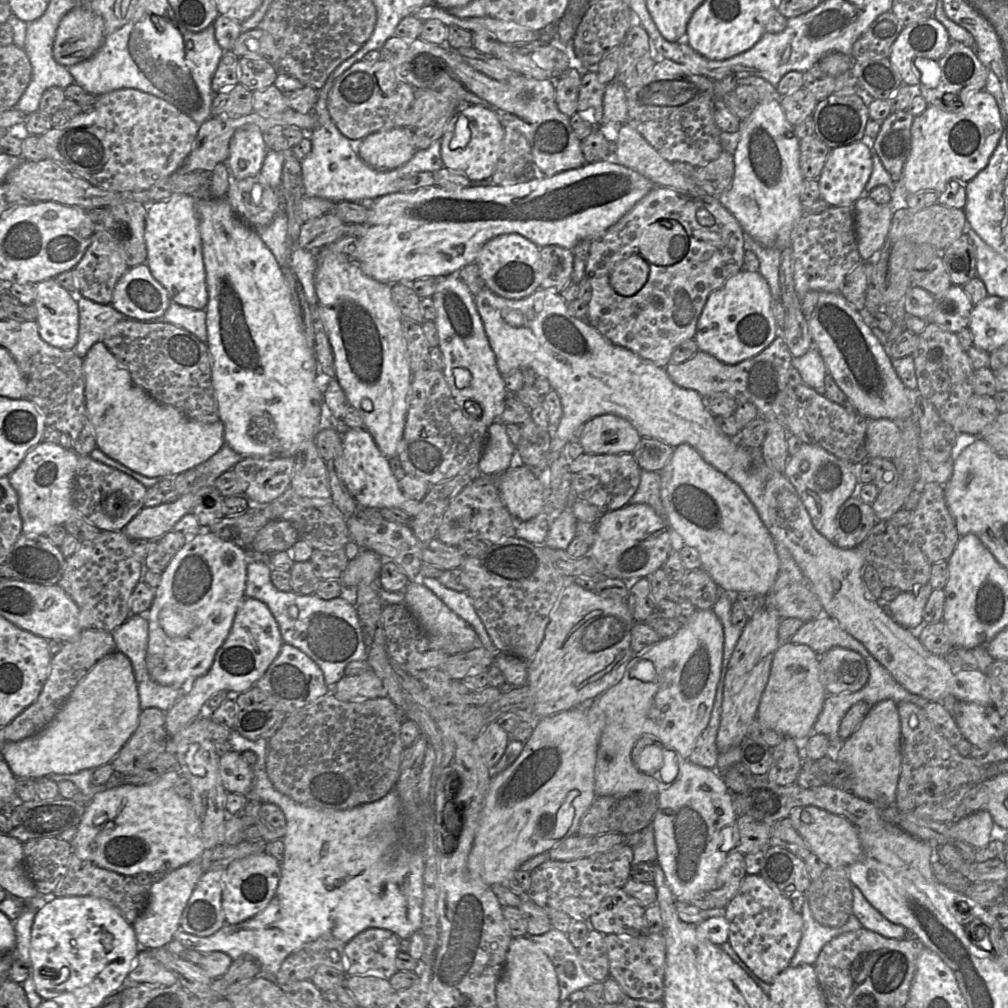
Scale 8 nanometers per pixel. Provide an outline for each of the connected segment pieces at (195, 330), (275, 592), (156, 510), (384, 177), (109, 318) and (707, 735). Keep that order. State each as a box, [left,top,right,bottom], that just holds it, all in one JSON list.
[[150,301,207,342],[245,560,367,693],[122,476,215,540],[301,78,444,203],[72,297,130,358],[688,682,724,770]]

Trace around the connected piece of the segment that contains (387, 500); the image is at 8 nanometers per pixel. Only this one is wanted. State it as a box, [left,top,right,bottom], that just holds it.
[341,428,420,518]

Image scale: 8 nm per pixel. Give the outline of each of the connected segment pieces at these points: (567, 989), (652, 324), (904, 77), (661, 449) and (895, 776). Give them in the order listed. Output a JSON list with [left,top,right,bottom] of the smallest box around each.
[[526,928,597,1003],[585,186,745,368],[888,18,951,86],[632,437,673,472],[837,699,901,808]]

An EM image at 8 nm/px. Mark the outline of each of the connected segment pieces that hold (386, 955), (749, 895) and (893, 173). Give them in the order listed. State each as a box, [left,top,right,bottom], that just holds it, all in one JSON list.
[[345,928,401,979],[722,874,803,985],[873,111,914,183]]

